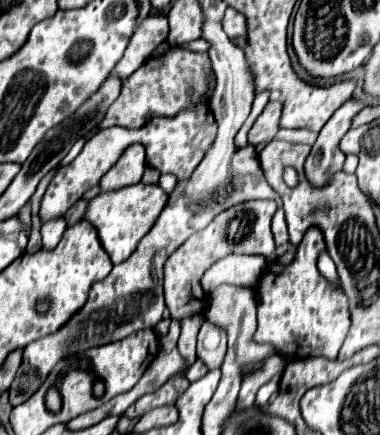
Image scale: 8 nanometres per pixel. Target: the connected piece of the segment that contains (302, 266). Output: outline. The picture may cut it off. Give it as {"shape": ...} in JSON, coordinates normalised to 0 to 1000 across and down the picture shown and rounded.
{"shape":[[[816,520],[779,575],[779,589],[763,607],[732,598],[705,602],[679,662],[679,763],[674,782],[721,791],[726,809],[753,828],[795,828],[805,818],[858,818],[884,823],[900,786],[921,754],[916,685],[895,662],[879,662],[832,611],[842,579],[858,575],[853,538],[837,520]]]}

